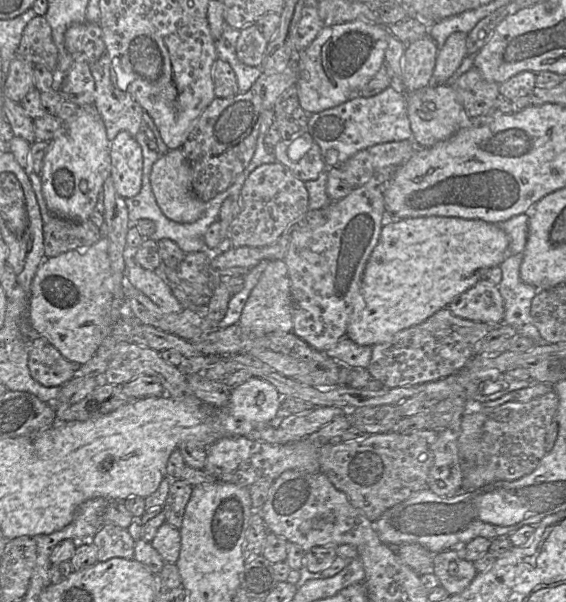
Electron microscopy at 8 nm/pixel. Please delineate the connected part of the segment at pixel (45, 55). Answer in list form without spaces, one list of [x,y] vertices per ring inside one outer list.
[[[36,16],[25,27],[16,51],[17,57],[41,64],[55,71],[58,64],[58,49],[53,41],[52,29],[44,16]]]

